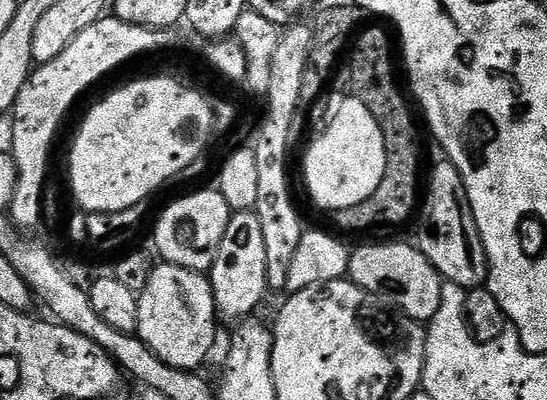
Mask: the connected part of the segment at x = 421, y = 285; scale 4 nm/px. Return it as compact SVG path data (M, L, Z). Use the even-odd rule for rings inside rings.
M366 244L350 253L349 279L375 297L383 296L409 320L428 322L440 308L440 290L444 283L438 271L413 244Z

